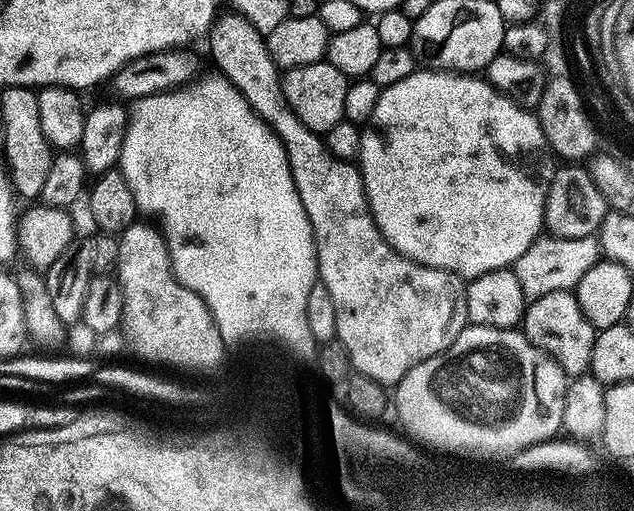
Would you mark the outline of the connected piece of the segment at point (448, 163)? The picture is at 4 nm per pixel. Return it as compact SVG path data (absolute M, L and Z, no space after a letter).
M415 69L414 74L404 76L400 84L382 87L380 100L376 100L376 112L372 112L370 121L361 127L362 139L356 165L362 171L370 215L387 244L398 254L403 254L421 266L447 270L463 280L475 278L484 272L513 267L514 262L520 260L520 256L524 256L524 252L528 252L530 245L543 233L546 220L546 187L549 186L556 169L555 159L538 123L537 113L519 106L507 94L500 93L485 77L475 76L470 72L425 69Z

